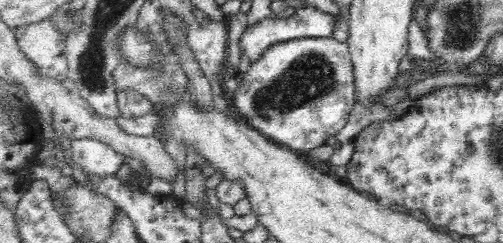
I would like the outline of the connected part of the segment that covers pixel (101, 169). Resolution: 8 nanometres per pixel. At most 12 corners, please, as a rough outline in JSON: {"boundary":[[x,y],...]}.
{"boundary":[[72,139],[70,157],[92,181],[115,177],[125,157],[101,140]]}

